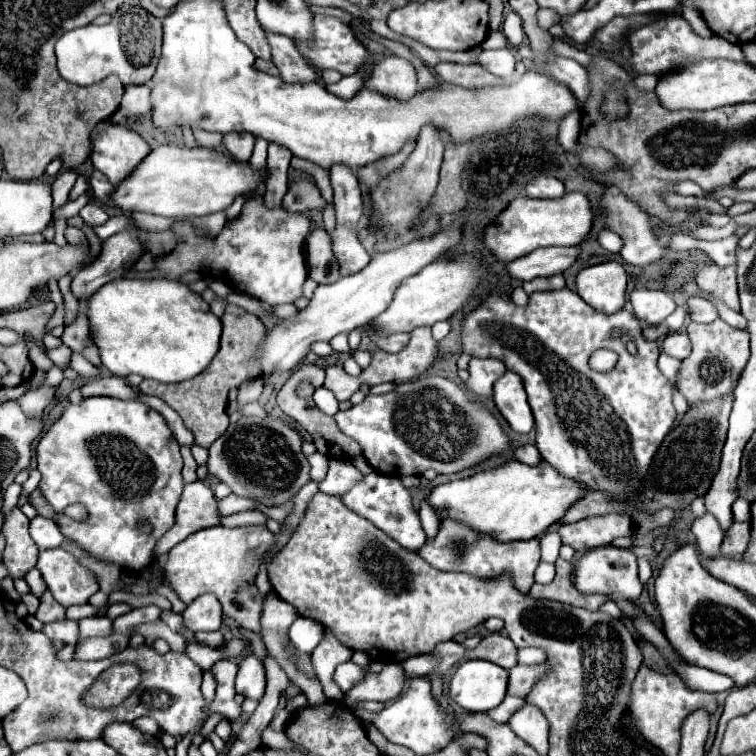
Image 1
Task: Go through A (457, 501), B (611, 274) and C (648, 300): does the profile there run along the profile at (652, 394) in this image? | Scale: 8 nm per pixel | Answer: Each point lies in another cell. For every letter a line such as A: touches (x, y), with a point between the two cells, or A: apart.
A: touches (563, 475)
B: touches (596, 309)
C: touches (636, 316)

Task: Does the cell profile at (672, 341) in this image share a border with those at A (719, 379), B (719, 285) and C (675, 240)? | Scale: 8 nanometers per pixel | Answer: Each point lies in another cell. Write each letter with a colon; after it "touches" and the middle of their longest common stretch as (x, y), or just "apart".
A: touches (690, 344)
B: apart
C: apart

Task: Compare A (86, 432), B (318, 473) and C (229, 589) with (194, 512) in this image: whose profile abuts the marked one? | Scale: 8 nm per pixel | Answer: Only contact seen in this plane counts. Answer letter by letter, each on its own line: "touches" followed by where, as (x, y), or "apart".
A: touches (172, 524)
B: apart
C: touches (190, 534)

